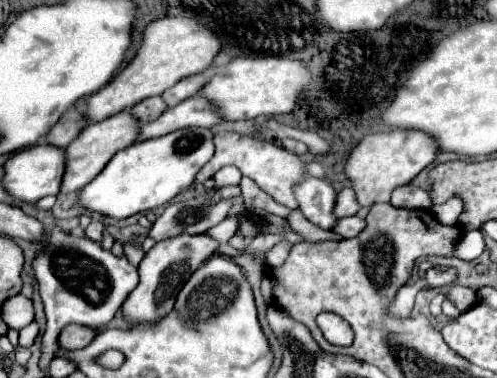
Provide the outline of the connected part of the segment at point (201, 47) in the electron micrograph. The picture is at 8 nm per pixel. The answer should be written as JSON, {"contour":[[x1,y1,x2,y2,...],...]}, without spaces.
{"contour":[[165,17,163,23,149,23,143,29,143,39,137,55,131,59,131,63,121,69,109,85,93,93,83,109,83,117,87,121,101,121,107,117,113,117,125,109,131,109,139,101,161,95,165,89,173,87,181,77,189,77,195,73,205,71,213,57,219,53,221,45,211,29,201,27,197,21,187,17]]}

